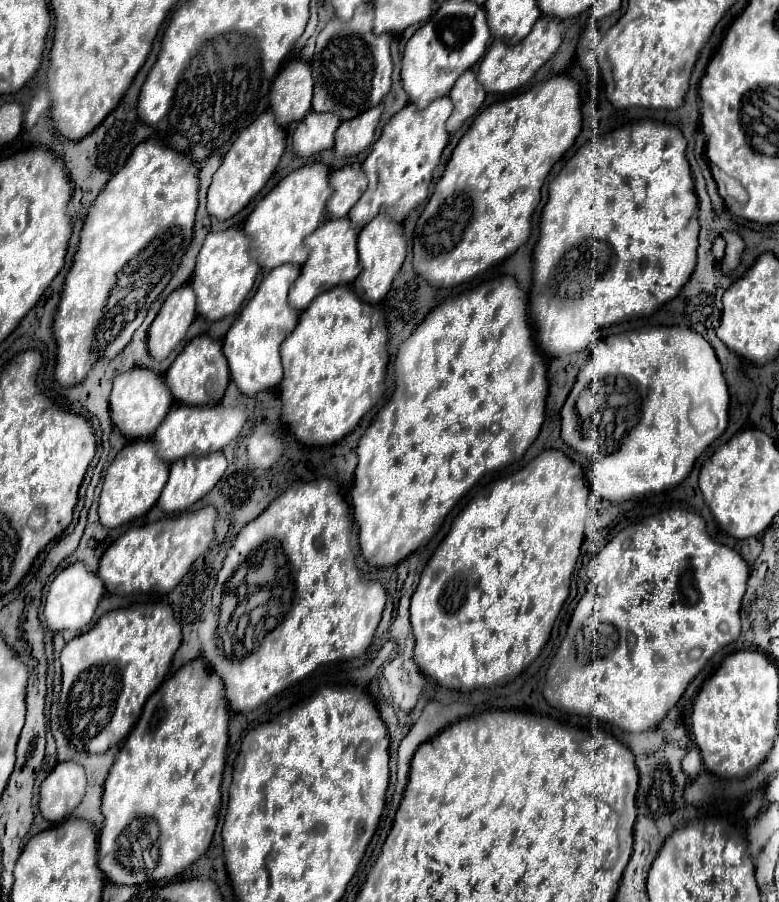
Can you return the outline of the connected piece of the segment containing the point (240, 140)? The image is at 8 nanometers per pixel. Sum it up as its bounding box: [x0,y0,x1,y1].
[207,111,285,219]

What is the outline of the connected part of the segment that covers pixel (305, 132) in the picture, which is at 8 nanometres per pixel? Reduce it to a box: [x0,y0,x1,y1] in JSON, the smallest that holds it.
[293,111,341,157]

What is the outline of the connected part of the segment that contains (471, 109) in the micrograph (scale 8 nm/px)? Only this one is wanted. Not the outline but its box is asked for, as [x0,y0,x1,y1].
[447,71,485,133]

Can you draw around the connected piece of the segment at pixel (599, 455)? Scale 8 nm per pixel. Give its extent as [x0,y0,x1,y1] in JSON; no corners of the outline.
[561,326,729,503]

